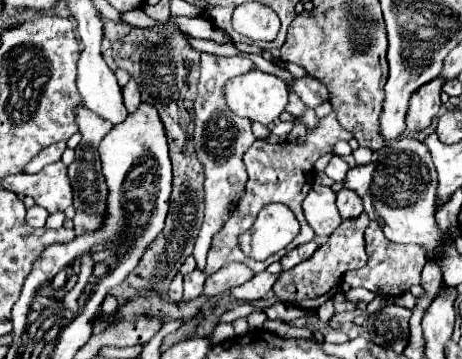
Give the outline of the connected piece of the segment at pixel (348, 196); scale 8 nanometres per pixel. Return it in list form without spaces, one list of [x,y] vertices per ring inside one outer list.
[[[343,188],[337,194],[337,210],[343,220],[353,220],[363,214],[363,204],[361,204],[359,196],[355,196],[355,192],[349,192],[347,188]]]

